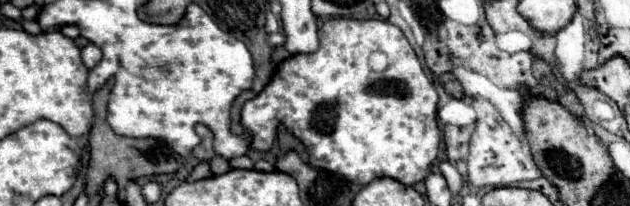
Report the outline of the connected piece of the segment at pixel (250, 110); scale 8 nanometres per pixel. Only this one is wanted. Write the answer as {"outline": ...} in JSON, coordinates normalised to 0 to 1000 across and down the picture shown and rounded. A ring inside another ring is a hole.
{"outline":[[[527,83],[511,121],[508,228],[498,257],[473,257],[441,306],[429,403],[403,481],[390,490],[381,597],[397,655],[397,723],[432,723],[441,607],[451,607],[470,675],[483,694],[492,791],[549,859],[559,888],[584,898],[600,859],[622,859],[641,898],[676,869],[686,782],[695,752],[702,626],[692,558],[695,451],[670,345],[670,316],[641,160],[610,92],[549,92]],[[610,248],[616,325],[610,345],[587,335],[587,257]]]}

